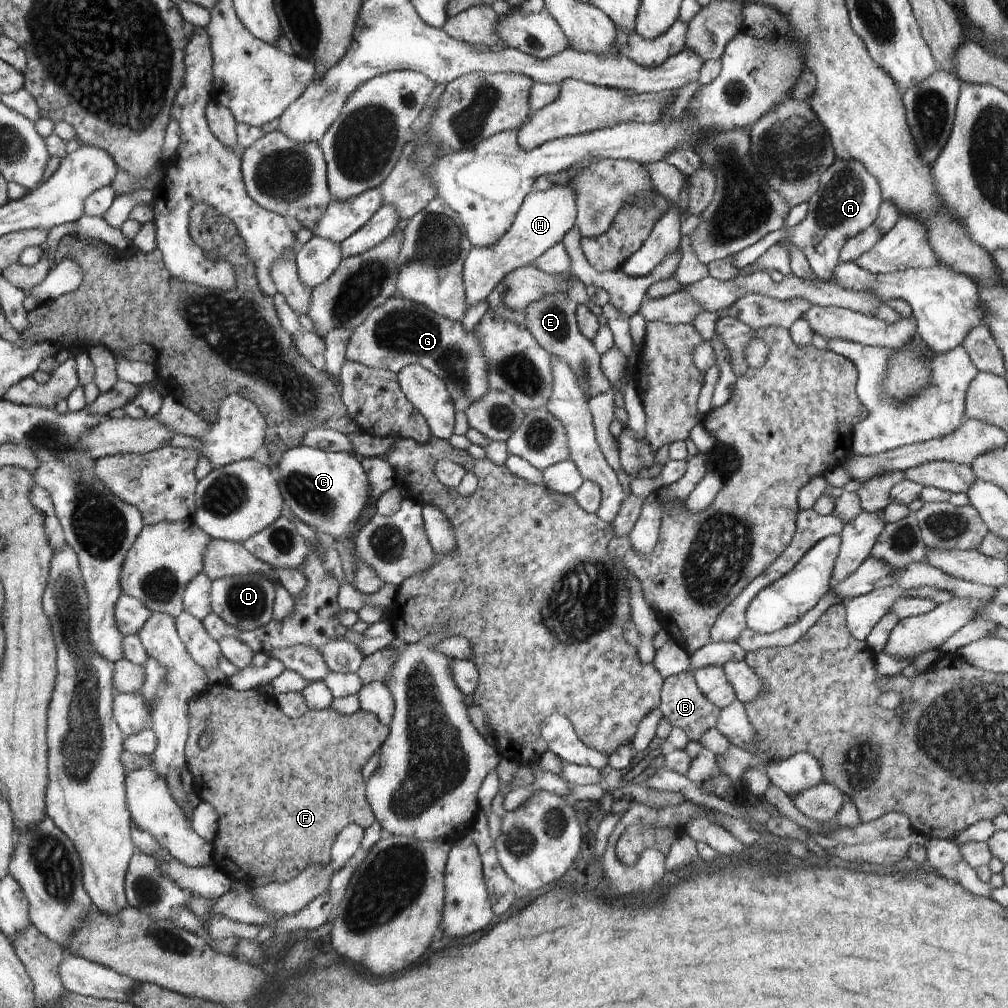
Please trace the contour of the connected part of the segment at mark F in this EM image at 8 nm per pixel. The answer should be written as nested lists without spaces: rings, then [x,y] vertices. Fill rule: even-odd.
[[[226,681],[213,686],[209,686],[204,692],[198,693],[194,700],[188,703],[189,735],[186,739],[185,757],[186,768],[193,778],[193,790],[196,795],[204,802],[211,804],[218,813],[218,832],[216,838],[211,842],[214,850],[212,850],[212,858],[214,863],[220,867],[235,885],[240,882],[246,882],[252,885],[253,881],[260,876],[266,876],[272,883],[284,883],[292,880],[310,864],[320,864],[320,866],[328,866],[331,864],[332,844],[336,842],[336,837],[349,824],[361,826],[363,829],[370,828],[371,824],[376,822],[376,818],[365,793],[365,781],[360,776],[360,770],[368,764],[368,760],[379,751],[382,743],[388,738],[390,729],[388,725],[380,723],[378,717],[374,713],[369,713],[359,709],[354,714],[343,715],[334,712],[332,708],[310,710],[304,716],[298,717],[296,720],[286,718],[286,714],[278,708],[273,697],[258,691],[256,688],[244,691],[237,691],[232,688]],[[210,734],[212,736],[212,744],[208,748],[198,748],[198,738]]]

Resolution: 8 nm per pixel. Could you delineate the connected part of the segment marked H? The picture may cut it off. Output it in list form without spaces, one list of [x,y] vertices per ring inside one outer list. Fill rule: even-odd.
[[[557,185],[546,191],[534,190],[526,196],[514,223],[495,244],[488,247],[472,246],[463,265],[465,304],[468,309],[486,301],[490,293],[511,272],[530,265],[552,249],[575,226],[577,205],[573,187]]]

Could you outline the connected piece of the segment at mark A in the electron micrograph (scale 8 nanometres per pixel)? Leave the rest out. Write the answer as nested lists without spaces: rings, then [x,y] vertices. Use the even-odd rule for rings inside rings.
[[[838,159],[824,172],[818,191],[807,201],[809,212],[806,218],[795,226],[785,227],[768,233],[756,244],[739,251],[731,263],[737,268],[745,268],[764,255],[768,249],[778,246],[787,239],[805,253],[811,270],[822,281],[830,281],[834,270],[842,264],[842,248],[851,237],[861,234],[878,217],[882,192],[878,180],[866,171],[855,159]]]

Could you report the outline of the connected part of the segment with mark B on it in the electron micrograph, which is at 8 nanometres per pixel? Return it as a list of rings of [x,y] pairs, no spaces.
[[[690,669],[663,679],[659,707],[663,718],[666,718],[673,728],[684,730],[689,741],[698,741],[706,730],[712,730],[720,714],[720,709],[700,692]]]

